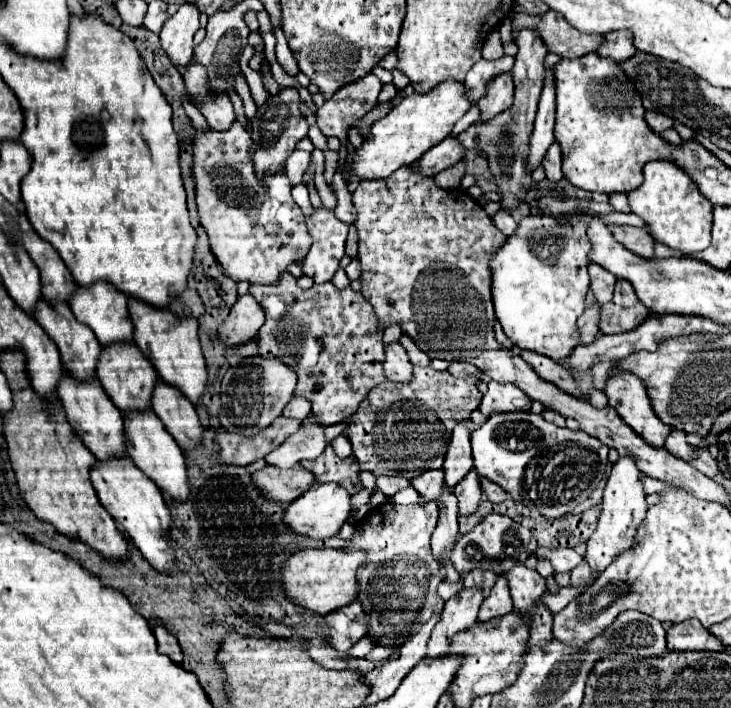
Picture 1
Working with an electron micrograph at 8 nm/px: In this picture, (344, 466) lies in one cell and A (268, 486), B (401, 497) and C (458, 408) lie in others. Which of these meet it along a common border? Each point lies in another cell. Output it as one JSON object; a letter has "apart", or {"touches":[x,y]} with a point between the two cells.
{"A":{"touches":[308,471]},"B":"apart","C":{"touches":[358,462]}}

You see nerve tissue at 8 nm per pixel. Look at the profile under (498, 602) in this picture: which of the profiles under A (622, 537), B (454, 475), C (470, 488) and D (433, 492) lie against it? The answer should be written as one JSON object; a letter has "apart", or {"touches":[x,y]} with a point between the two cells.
{"A":"apart","B":"apart","C":"apart","D":"apart"}

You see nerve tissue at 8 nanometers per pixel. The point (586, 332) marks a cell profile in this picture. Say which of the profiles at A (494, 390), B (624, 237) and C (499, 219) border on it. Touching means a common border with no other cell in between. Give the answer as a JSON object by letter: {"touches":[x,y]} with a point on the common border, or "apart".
{"A":"apart","B":"apart","C":"apart"}

